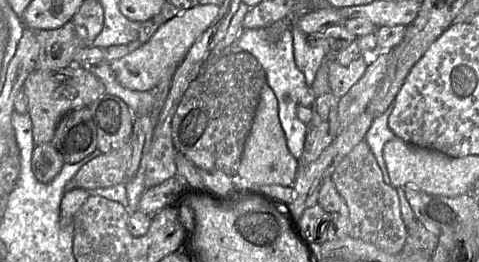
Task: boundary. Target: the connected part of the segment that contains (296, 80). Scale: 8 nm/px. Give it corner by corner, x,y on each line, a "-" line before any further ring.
290,28
284,30
280,37
271,36
266,29
245,29
234,42
234,47
246,51
257,58
266,72
267,85
274,91
278,101
278,115
285,133
287,147
291,154
299,159
303,153
306,125
296,114
299,98
306,92
306,82
294,60
293,34

